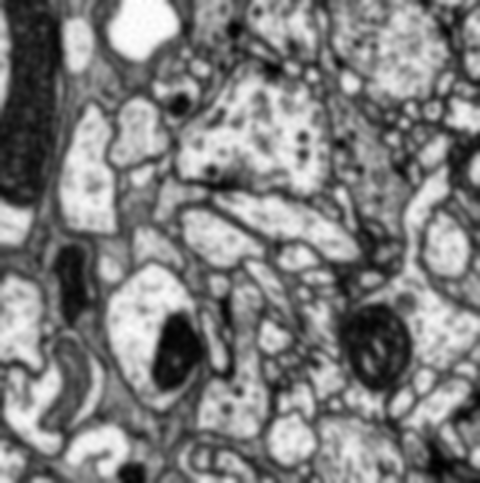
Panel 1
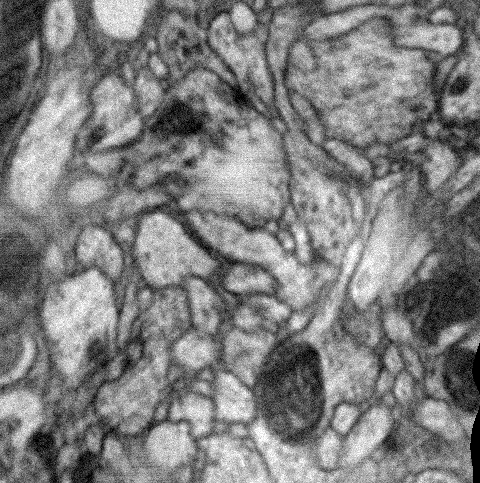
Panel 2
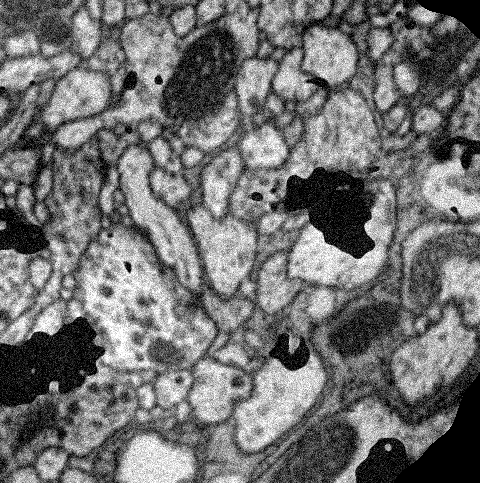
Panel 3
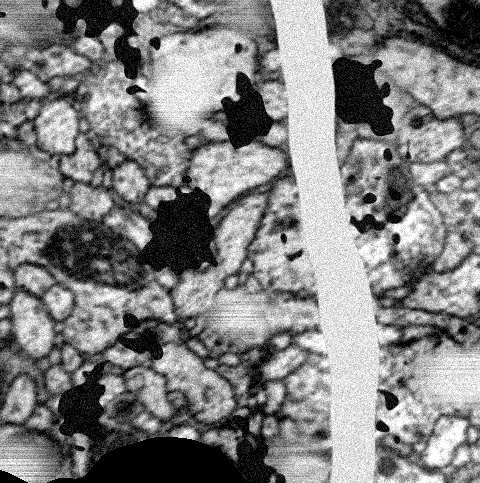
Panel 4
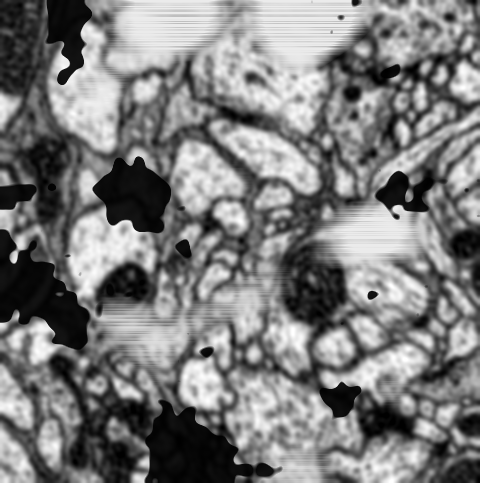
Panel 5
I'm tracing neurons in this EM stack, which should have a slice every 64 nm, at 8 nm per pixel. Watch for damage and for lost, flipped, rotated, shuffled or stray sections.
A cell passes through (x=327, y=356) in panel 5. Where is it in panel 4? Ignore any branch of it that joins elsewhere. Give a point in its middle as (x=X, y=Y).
(x=35, y=280)

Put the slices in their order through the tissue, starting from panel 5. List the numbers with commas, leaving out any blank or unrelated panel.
5, 1, 3, 2, 4

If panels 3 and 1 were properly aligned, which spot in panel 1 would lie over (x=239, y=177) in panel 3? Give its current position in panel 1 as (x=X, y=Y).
(x=268, y=302)

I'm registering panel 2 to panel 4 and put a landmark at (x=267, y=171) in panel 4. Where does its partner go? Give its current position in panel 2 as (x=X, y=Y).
(x=166, y=222)

